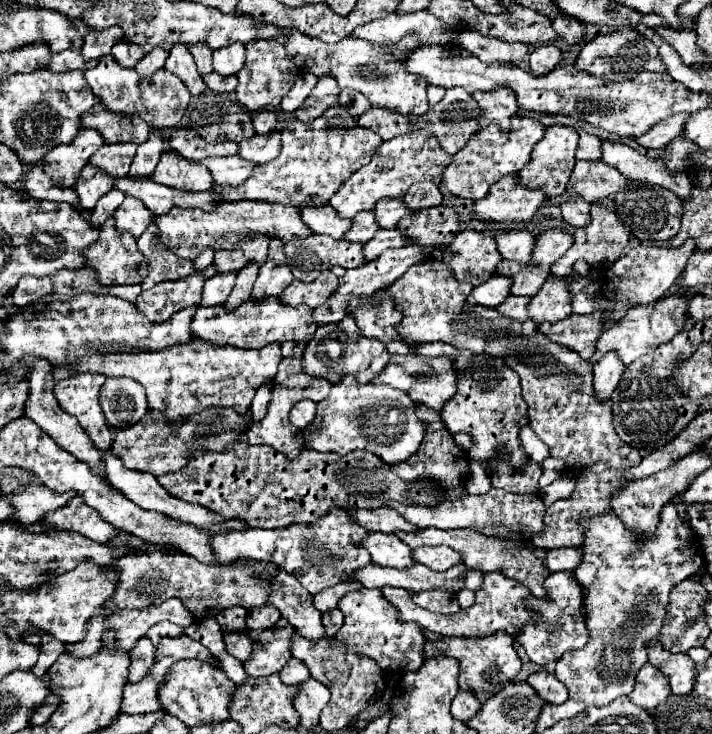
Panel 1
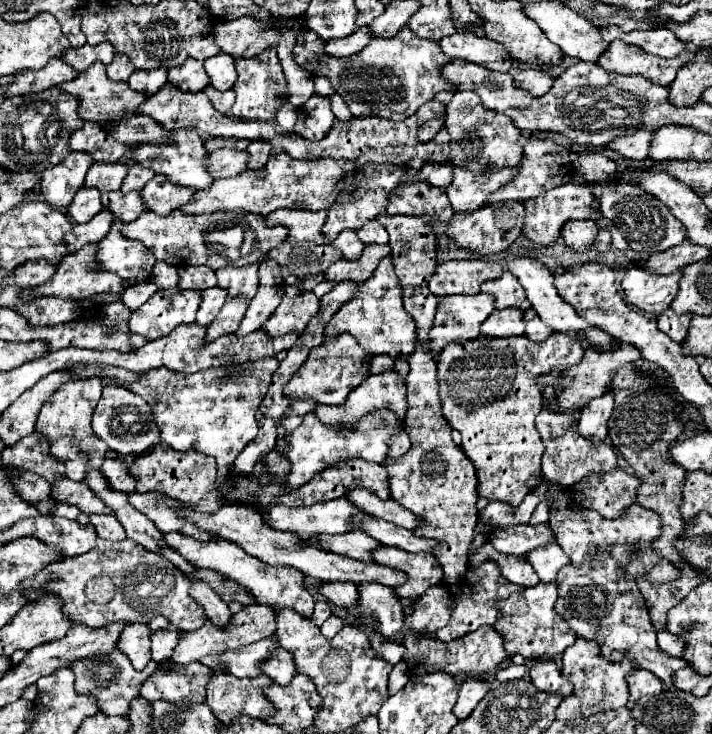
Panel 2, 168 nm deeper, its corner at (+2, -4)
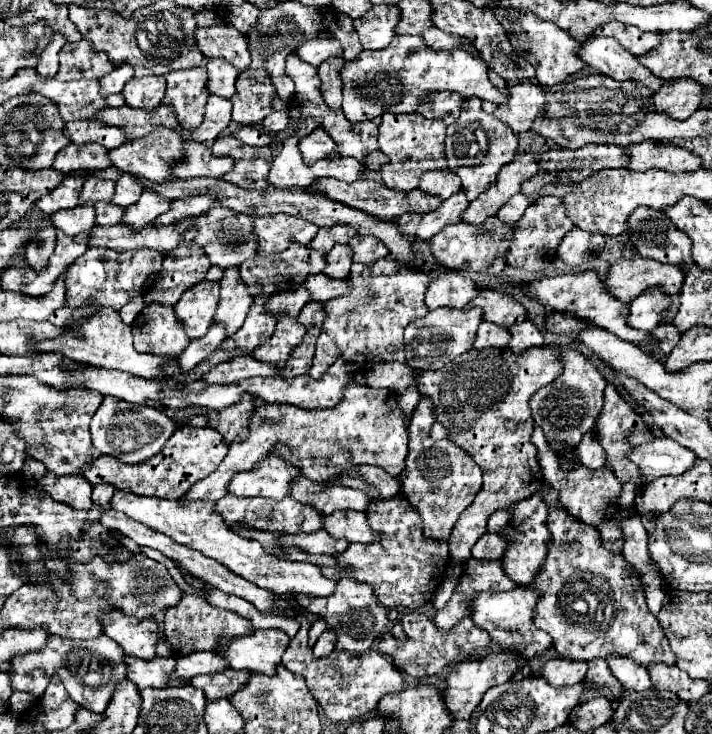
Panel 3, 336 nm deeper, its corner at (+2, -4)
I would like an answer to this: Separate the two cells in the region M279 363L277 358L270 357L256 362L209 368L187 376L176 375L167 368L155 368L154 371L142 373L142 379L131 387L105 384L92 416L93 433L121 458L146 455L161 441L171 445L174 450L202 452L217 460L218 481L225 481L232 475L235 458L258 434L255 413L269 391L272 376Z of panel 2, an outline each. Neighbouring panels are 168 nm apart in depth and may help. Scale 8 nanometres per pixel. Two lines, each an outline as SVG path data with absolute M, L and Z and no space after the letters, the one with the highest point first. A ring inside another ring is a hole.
M277 358L256 360L239 365L221 368L209 368L194 375L176 375L167 368L155 368L154 371L142 373L142 379L131 386L132 392L143 397L151 405L155 423L158 424L162 442L171 445L174 450L197 451L213 456L217 460L218 481L222 482L232 475L235 458L251 443L258 434L256 412L269 391L272 376L279 366Z
M104 385L102 396L92 416L92 427L95 436L100 438L110 450L115 451L121 458L146 455L162 441L151 405L143 397L132 392L129 386Z

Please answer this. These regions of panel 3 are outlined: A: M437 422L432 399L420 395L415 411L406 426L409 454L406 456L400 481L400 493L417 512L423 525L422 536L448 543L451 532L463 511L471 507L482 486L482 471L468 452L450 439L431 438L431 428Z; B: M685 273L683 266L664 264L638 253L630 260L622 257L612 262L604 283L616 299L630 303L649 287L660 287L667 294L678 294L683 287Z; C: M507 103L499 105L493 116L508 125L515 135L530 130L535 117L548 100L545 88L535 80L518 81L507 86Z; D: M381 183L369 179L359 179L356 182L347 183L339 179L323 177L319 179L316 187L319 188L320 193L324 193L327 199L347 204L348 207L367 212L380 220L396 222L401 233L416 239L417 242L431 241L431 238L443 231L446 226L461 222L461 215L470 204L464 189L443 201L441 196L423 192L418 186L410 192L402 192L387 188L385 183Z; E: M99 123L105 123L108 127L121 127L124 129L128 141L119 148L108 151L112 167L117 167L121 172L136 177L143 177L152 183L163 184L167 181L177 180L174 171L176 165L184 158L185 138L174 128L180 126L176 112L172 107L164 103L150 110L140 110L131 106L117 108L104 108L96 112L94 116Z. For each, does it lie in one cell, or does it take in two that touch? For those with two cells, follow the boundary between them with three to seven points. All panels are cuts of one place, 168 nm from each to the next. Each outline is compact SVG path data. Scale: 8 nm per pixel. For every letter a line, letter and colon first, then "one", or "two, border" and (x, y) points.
A: one
B: one
C: one
D: two, border (444, 201), (431, 211), (407, 211), (393, 220)
E: two, border (173, 129), (158, 125), (145, 135), (128, 140)

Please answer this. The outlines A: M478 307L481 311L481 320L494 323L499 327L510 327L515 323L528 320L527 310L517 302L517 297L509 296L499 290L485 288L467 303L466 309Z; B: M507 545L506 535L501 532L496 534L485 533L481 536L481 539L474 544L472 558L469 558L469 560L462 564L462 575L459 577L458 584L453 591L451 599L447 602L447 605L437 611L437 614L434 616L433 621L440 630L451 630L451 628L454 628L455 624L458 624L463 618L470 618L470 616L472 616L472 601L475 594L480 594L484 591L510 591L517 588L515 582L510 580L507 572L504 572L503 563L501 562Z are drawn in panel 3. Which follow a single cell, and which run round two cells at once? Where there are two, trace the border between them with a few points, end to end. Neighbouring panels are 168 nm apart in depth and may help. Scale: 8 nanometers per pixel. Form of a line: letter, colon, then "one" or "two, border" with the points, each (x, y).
A: one
B: two, border (472, 557), (486, 558), (500, 560)

